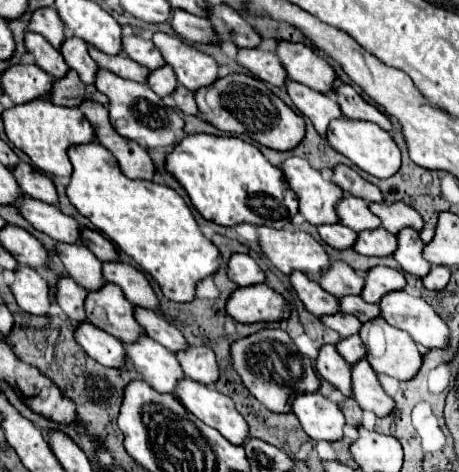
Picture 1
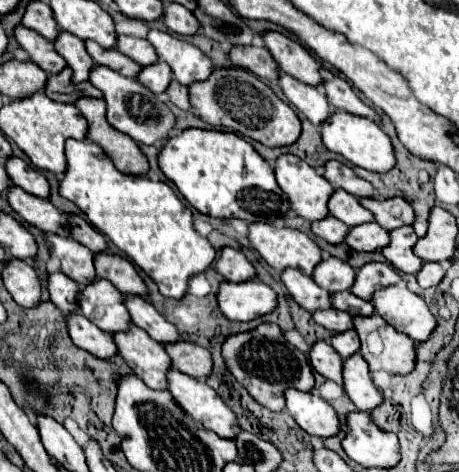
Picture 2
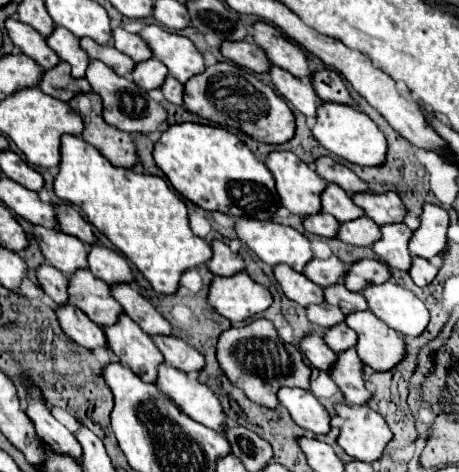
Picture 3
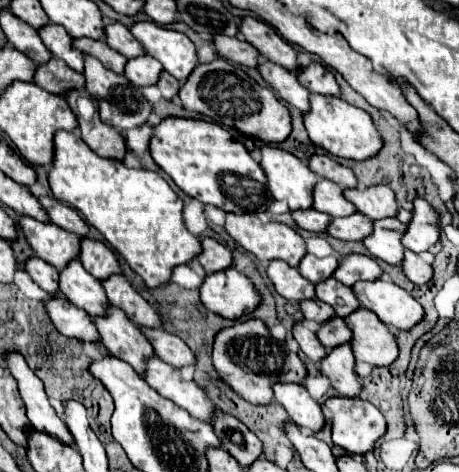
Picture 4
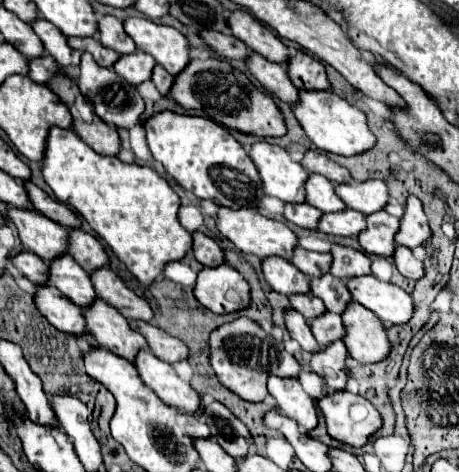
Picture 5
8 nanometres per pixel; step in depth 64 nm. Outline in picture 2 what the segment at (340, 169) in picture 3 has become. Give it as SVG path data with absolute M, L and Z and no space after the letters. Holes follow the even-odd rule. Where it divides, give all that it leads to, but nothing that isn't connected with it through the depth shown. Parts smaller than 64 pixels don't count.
M334 160L328 162L324 178L328 178L332 186L342 188L342 190L350 192L352 196L358 196L358 198L374 198L376 196L374 186L370 182L362 180L360 176L356 176L354 170L342 162L334 162Z

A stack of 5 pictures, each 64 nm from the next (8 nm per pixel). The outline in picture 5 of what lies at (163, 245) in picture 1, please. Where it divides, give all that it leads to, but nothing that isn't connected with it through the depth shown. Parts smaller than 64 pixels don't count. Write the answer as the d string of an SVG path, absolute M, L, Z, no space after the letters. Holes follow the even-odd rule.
M50 128L42 176L54 196L70 204L144 286L162 278L168 262L182 260L192 250L192 234L178 222L178 194L148 166L98 156L70 128Z

